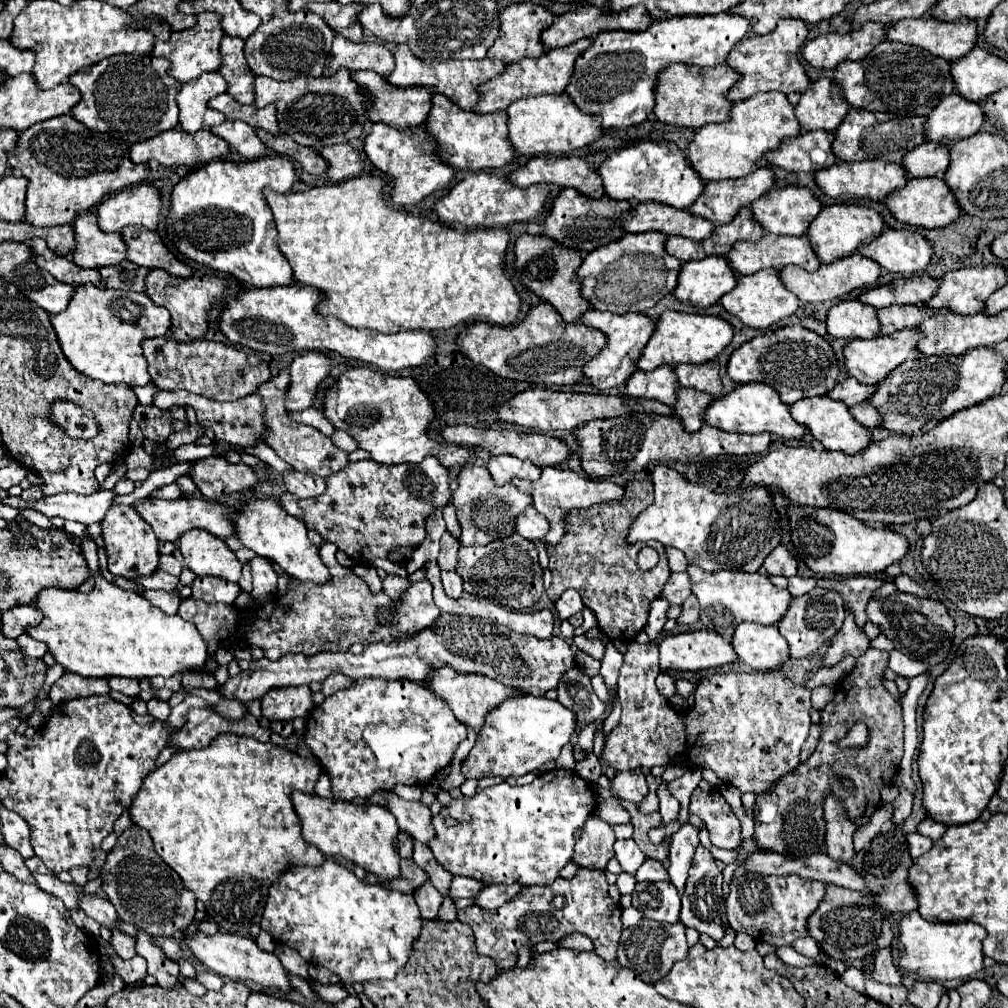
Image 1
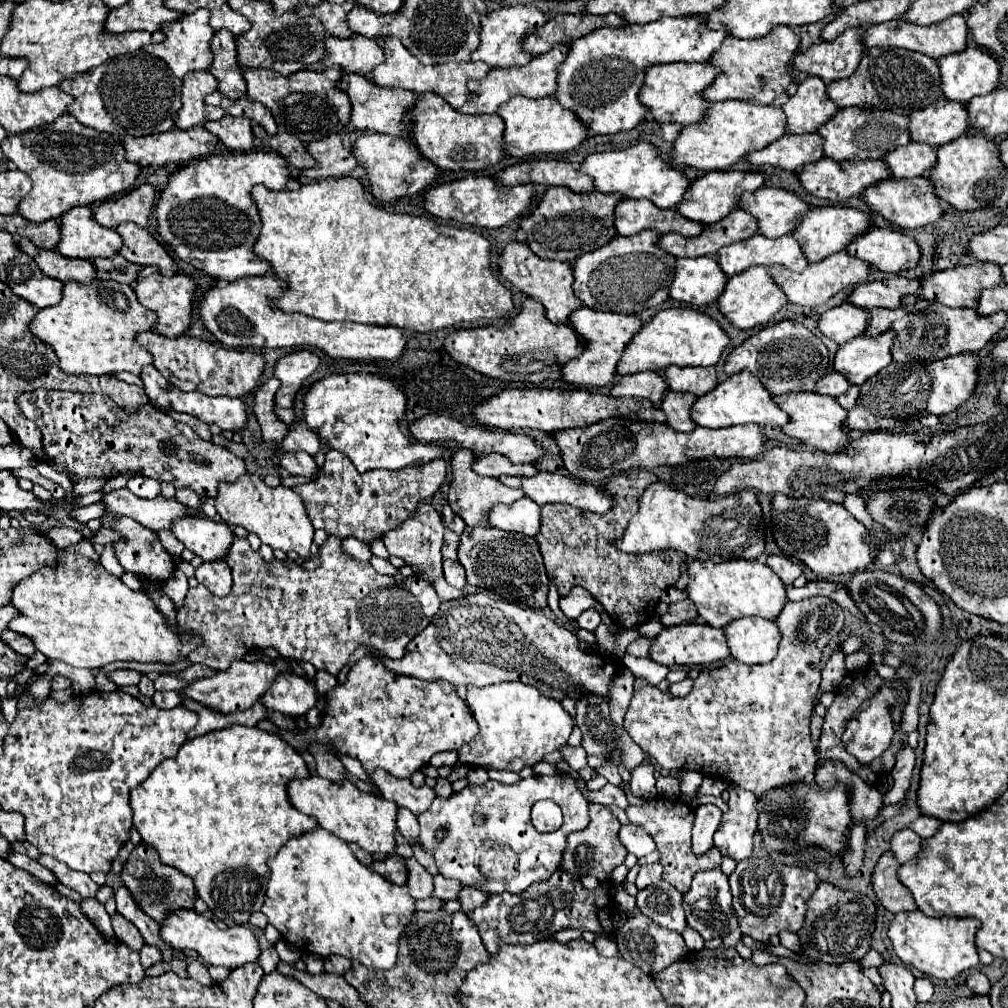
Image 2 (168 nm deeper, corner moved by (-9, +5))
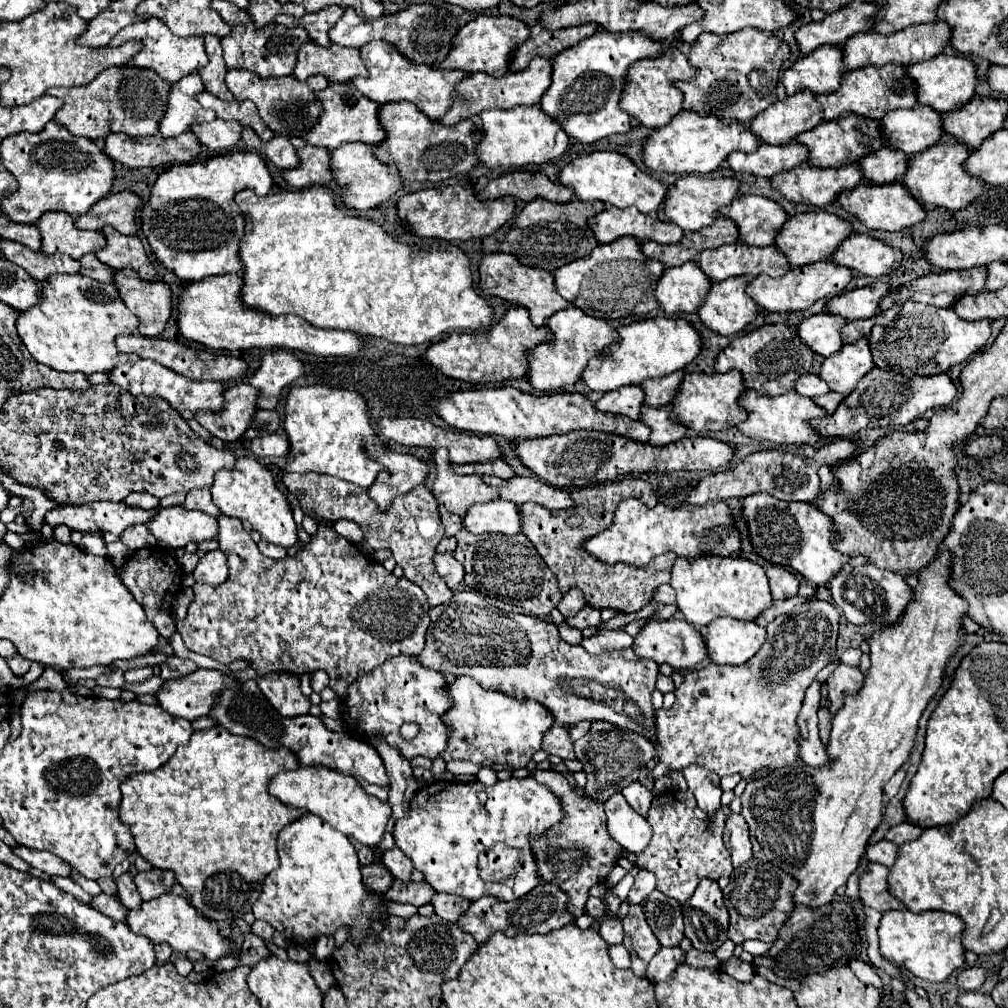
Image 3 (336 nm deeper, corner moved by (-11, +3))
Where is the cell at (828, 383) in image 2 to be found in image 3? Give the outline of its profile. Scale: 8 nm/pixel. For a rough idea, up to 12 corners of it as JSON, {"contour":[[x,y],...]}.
{"contour":[[800,375],[794,391],[818,397],[830,391],[818,375]]}

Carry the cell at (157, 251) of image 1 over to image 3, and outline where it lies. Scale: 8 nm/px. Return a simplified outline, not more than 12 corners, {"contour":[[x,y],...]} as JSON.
{"contour":[[102,227],[106,247],[96,253],[112,269],[134,269],[154,281],[156,269],[138,237]]}

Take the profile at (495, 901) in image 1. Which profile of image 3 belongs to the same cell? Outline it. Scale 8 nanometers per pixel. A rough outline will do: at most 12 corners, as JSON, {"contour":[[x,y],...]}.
{"contour":[[446,893],[434,895],[434,913],[448,923],[470,905]]}

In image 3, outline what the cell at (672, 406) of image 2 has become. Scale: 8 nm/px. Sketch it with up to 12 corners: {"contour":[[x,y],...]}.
{"contour":[[670,405],[640,411],[652,445],[668,445],[688,429],[672,421]]}

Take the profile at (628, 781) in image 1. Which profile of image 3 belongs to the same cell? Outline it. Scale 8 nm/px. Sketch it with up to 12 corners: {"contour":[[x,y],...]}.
{"contour":[[640,783],[622,791],[636,813],[646,817],[652,793]]}

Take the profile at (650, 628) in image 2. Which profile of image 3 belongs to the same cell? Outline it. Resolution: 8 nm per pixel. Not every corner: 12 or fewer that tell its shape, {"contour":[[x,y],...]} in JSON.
{"contour":[[600,629],[580,643],[588,653],[632,647],[624,631]]}

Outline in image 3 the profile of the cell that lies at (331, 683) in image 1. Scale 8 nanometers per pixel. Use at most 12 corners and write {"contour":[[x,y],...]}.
{"contour":[[324,671],[310,675],[312,689],[316,693],[328,685],[328,675]]}

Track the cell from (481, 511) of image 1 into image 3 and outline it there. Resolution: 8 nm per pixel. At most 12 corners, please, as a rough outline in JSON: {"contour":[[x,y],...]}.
{"contour":[[432,451],[432,493],[450,513],[498,497],[478,475],[454,475],[446,451]]}

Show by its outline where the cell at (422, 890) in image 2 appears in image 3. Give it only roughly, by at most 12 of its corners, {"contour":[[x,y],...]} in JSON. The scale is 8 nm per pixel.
{"contour":[[398,847],[382,853],[382,863],[394,877],[410,881],[412,867]]}

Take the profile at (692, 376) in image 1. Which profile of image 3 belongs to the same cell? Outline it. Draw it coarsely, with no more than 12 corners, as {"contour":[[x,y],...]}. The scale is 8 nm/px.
{"contour":[[686,371],[644,379],[644,405],[668,405]]}

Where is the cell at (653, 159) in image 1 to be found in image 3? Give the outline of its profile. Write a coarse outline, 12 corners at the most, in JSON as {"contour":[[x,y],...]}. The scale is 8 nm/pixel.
{"contour":[[596,151],[562,167],[556,183],[580,201],[656,213],[658,179],[626,155]]}

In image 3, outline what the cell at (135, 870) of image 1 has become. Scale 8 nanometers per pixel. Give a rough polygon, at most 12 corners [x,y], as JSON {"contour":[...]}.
{"contour":[[170,871],[136,873],[138,893],[150,901],[172,889]]}

